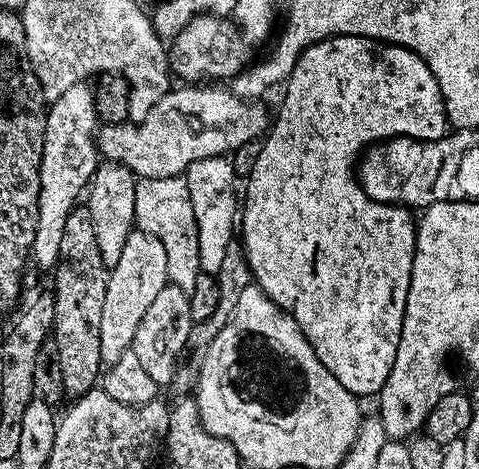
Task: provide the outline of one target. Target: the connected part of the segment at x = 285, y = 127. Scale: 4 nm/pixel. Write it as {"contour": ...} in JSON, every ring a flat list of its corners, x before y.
{"contour":[[334,35,332,39,323,39,319,43,311,43,297,57,291,74,285,80,283,104,279,112,274,112,273,126,262,140,262,147,253,165,247,183,247,196,241,199,241,246,247,263,251,266,252,280,282,311,293,317,293,321,305,333,309,345,317,353,321,365,349,389,357,397,363,395,378,396,379,390,385,385,385,377,389,377,389,369,393,369,393,357,397,357,397,345,401,337,401,325,405,317,405,301,409,293,411,266,415,256,416,220,411,220,412,212,399,203,376,203,363,191,357,178,357,160,366,148,380,141,404,135,419,140,439,139,449,131,447,110,441,105,437,77,421,61,421,57,412,51,401,49,395,43,368,41,362,35]]}

